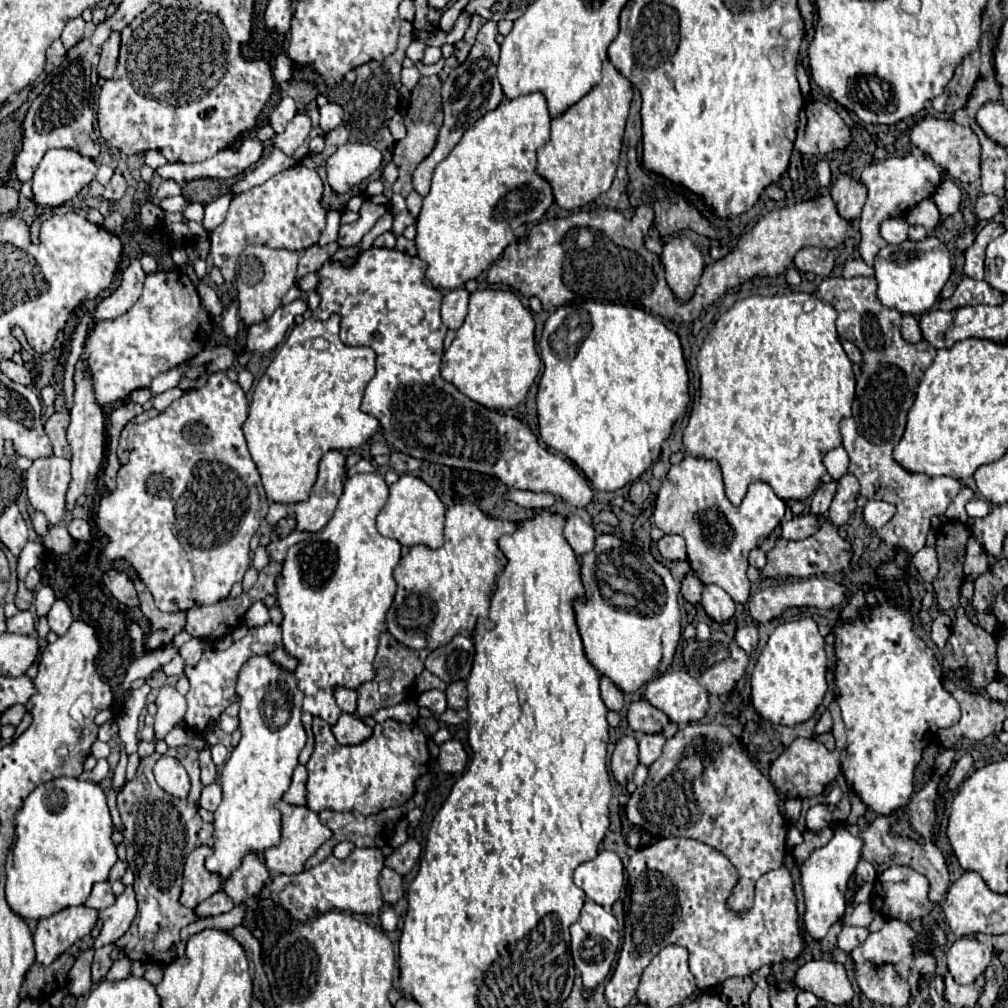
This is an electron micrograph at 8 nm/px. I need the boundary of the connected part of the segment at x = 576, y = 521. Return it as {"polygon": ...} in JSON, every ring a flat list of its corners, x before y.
{"polygon":[[569,515,565,519,563,535,575,553,587,553,595,547,595,529,579,515]]}

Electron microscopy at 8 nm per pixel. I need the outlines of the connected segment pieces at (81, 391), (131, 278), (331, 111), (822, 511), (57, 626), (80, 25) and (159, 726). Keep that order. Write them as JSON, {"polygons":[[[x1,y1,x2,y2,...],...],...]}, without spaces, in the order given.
{"polygons":[[[77,363,75,369,75,403,71,409,71,423,67,427,67,441,71,445,73,457,71,457,71,475,73,481,67,491,67,509,75,507,75,501,79,495,83,495,85,487,93,481,105,458,105,415,99,405,95,405,95,395,91,393,91,377,83,373,83,363]],[[137,257,123,271,121,285,107,299,103,299,97,305,95,321,99,321,99,319,115,319,119,315,123,315,127,309,131,309,137,303,137,299,141,297,143,281,145,281,145,271,141,269,141,261]],[[327,103,319,109,321,117,319,117,319,127,323,129,323,133,329,133,333,131,339,123,341,123,341,115,343,115,343,109,335,103]],[[833,479,831,483,826,483,824,485,819,485,819,489,815,491,815,495,813,495,811,499,811,515,815,515,815,517,827,517,827,511,829,511,829,505,831,505,831,501,833,501,833,497,835,497,835,493,837,493,837,481]],[[57,599,57,601,53,603,53,607,51,607,47,619,49,619,49,627,51,627,51,631,55,631,57,635,67,633,67,629,69,629,71,623,73,623,71,609,69,609,69,605,67,605,63,599]],[[75,17,75,19,67,21,63,35,61,35,61,41,69,49,83,37,83,33,85,33,85,21,83,21,83,17]],[[165,685,157,695,157,715,155,715,155,739,163,739,185,715,185,697,177,693,175,687]]]}

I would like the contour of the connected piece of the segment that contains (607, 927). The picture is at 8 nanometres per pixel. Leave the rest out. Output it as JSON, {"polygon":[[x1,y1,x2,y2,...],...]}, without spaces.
{"polygon":[[585,901,585,907,581,911,581,919,571,925,571,957,575,961,575,967,581,971,583,979,583,999,593,997,593,989,603,983,611,971,611,965,617,955,617,947,621,941,619,925,613,913,607,913,601,905,593,901]]}

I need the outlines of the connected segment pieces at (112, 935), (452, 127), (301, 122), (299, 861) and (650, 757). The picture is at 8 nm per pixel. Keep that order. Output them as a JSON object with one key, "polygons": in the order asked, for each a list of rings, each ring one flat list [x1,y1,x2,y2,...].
{"polygons":[[[125,887,123,895,117,897,115,905,99,911,103,929,101,929,99,937,95,939,95,949,103,947,107,943,115,943,119,937,123,937,127,933,127,929,131,927,135,915,137,915,137,899,133,893,133,887]],[[487,21,479,35,475,45,471,47,471,53,467,57,465,63,461,63,457,69,453,69,447,77,447,81,443,83,441,89,441,101,443,101,443,125,441,131,437,135,437,143,435,149,431,151,431,155,415,169,413,173,413,187,415,191,425,197,429,193,431,187,431,175,433,169,447,157,447,153,459,143,459,139,463,137,465,129,471,127,479,117,483,117,483,113,495,109,499,105,499,101,503,99,503,89,497,81,497,61,499,61,499,43,495,41,497,37,497,23,495,21]],[[297,113,287,125,287,129,281,135,275,135,273,139,277,139,277,149,281,149,287,157,293,157,293,153,305,141,309,131,311,131,311,119,305,113]],[[283,799,277,803,281,815,283,815,283,831,281,831,281,843,277,847,265,849,263,859,265,867,271,873,283,873,283,875,297,875,303,871,305,861,331,837,331,831,319,821,317,813,303,807,303,805,291,805,285,803]],[[661,733,639,735,639,761,649,767,661,755,663,745,665,745,665,737]]]}

